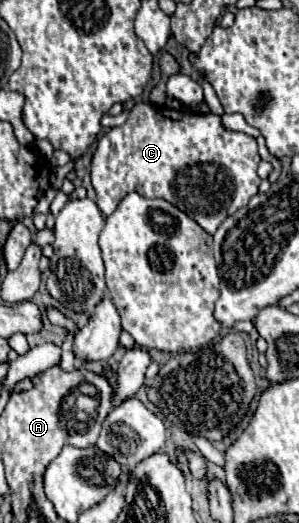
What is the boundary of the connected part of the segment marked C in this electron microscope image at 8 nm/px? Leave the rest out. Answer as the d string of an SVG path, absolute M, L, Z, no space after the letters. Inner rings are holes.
M140 102L130 110L128 120L122 126L112 128L98 142L92 158L92 186L96 190L96 204L104 216L110 216L128 192L140 190L140 194L146 198L168 200L170 204L184 210L190 218L194 218L208 234L214 234L230 214L244 208L250 198L258 194L258 164L260 154L256 140L242 132L226 130L220 122L220 116L170 110L150 102Z

